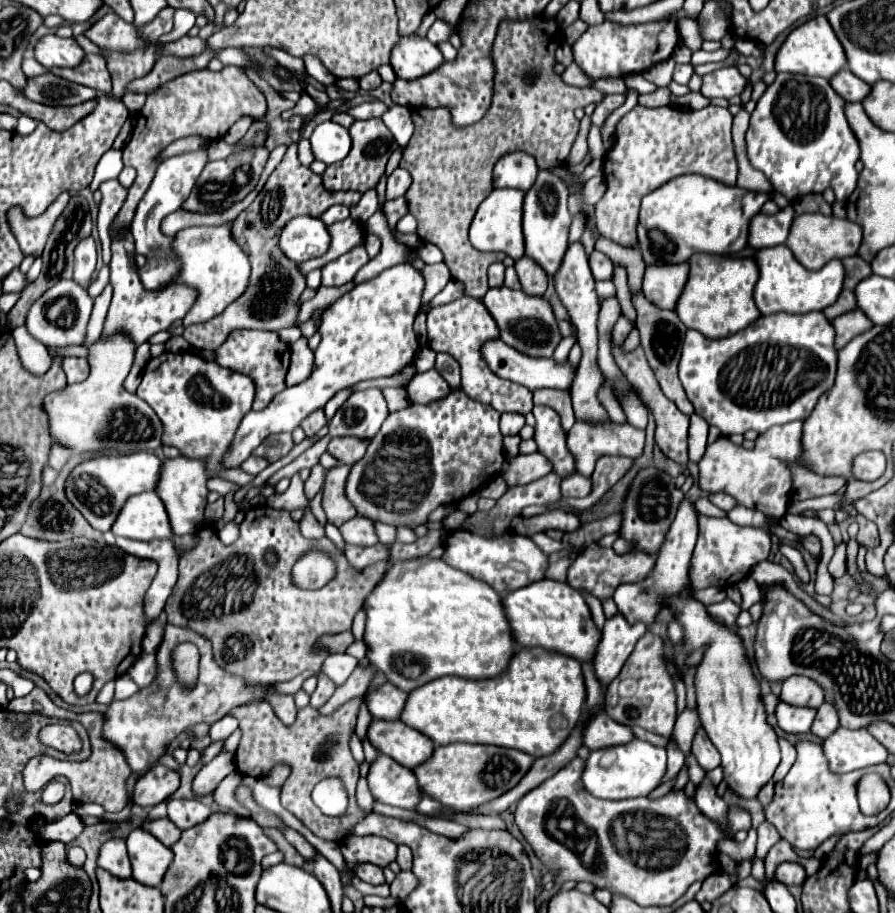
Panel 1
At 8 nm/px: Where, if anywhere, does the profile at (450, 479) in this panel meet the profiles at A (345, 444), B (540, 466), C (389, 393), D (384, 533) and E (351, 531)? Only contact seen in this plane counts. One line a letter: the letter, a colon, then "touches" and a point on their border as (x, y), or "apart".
A: touches (362, 455)
B: touches (501, 466)
C: touches (401, 408)
D: touches (385, 522)
E: touches (366, 516)

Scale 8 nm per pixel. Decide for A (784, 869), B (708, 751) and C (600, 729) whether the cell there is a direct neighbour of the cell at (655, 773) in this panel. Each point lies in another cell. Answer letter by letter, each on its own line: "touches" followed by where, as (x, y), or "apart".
A: apart
B: apart
C: touches (613, 746)

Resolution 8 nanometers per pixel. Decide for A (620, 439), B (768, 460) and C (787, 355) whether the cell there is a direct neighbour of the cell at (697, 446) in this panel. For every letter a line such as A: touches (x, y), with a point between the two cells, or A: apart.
A: apart
B: touches (704, 452)
C: touches (702, 418)

